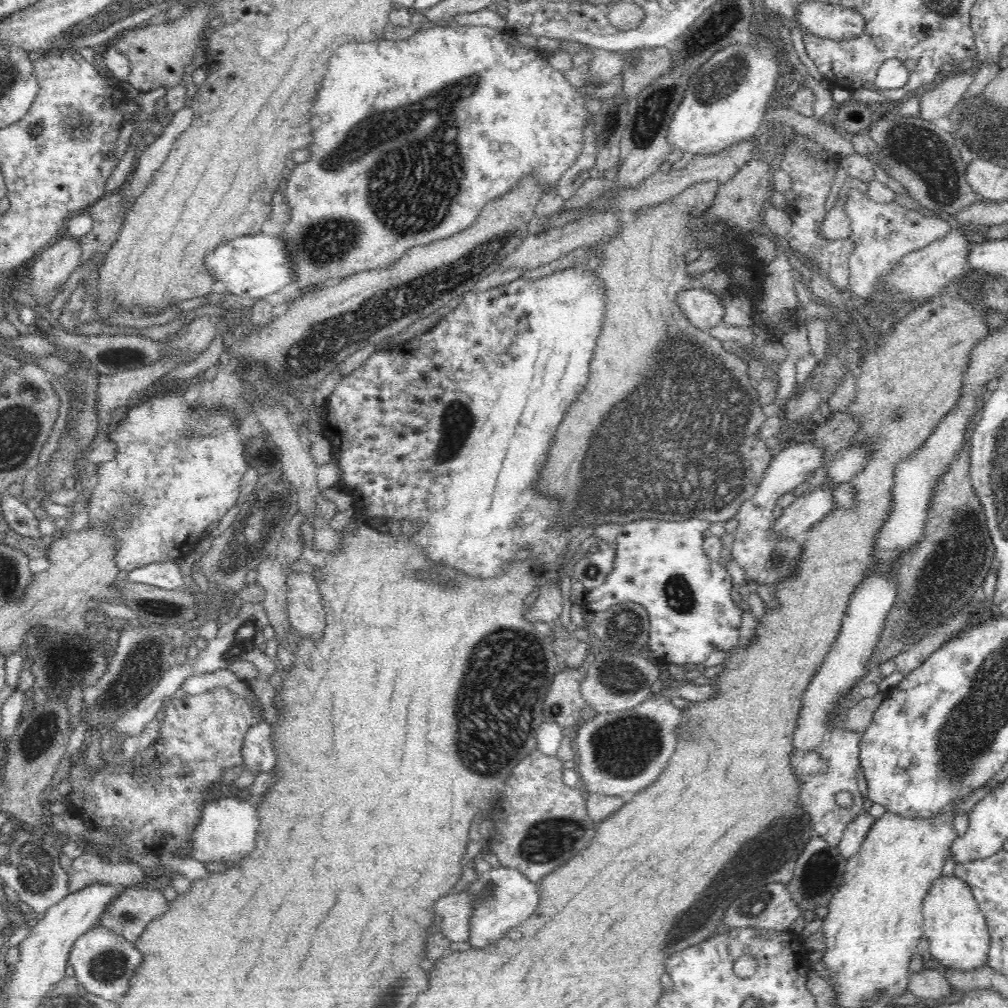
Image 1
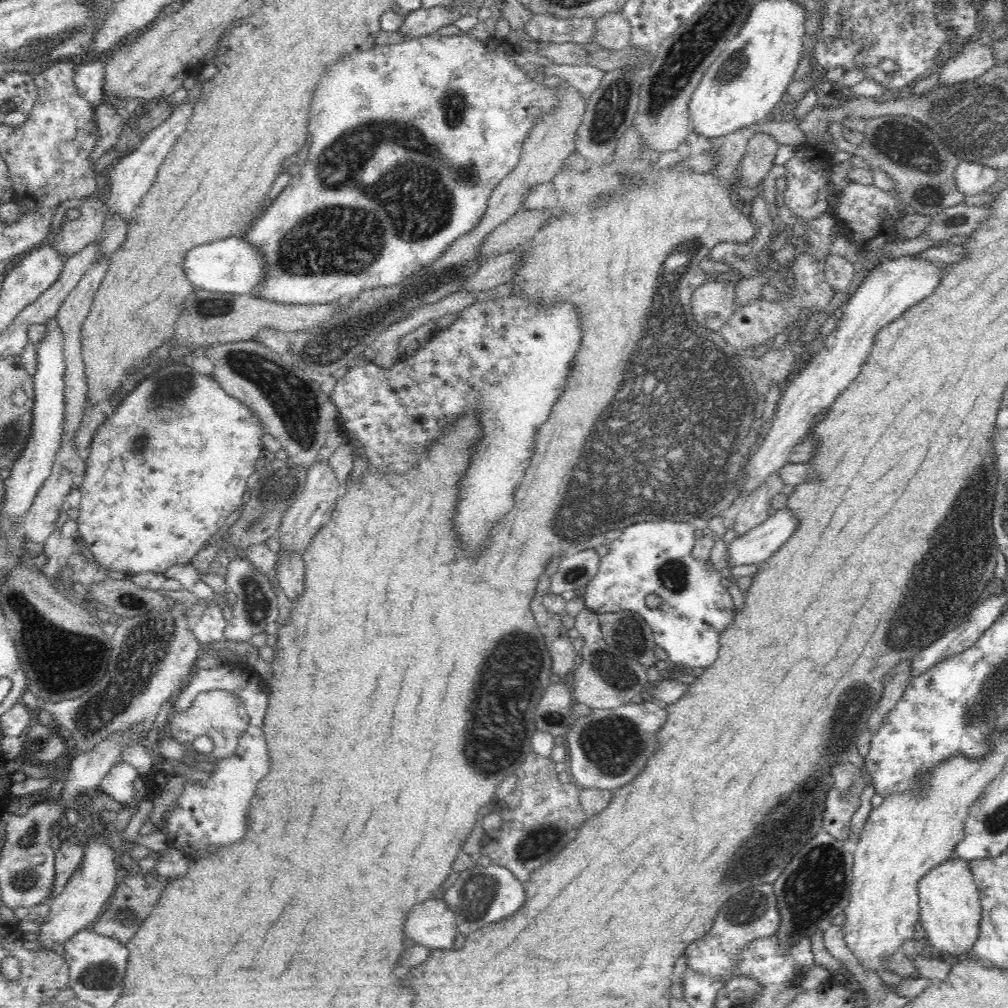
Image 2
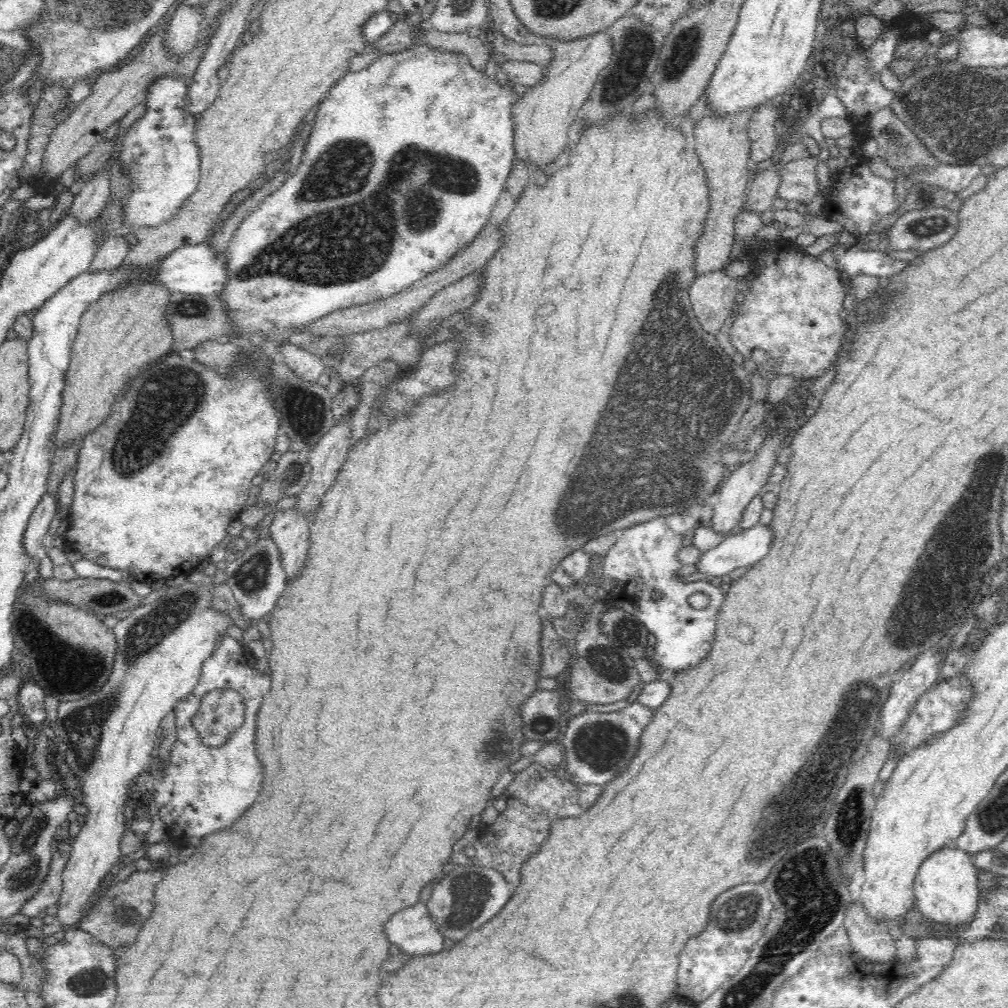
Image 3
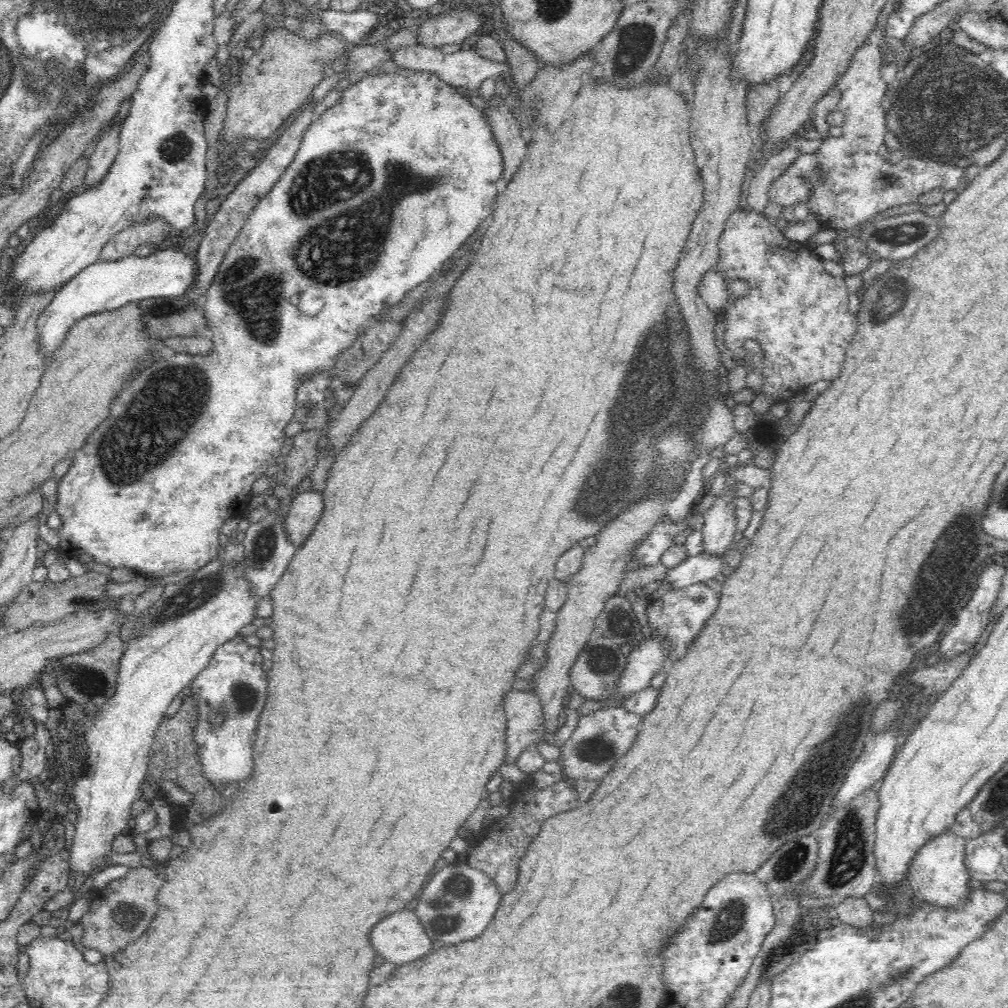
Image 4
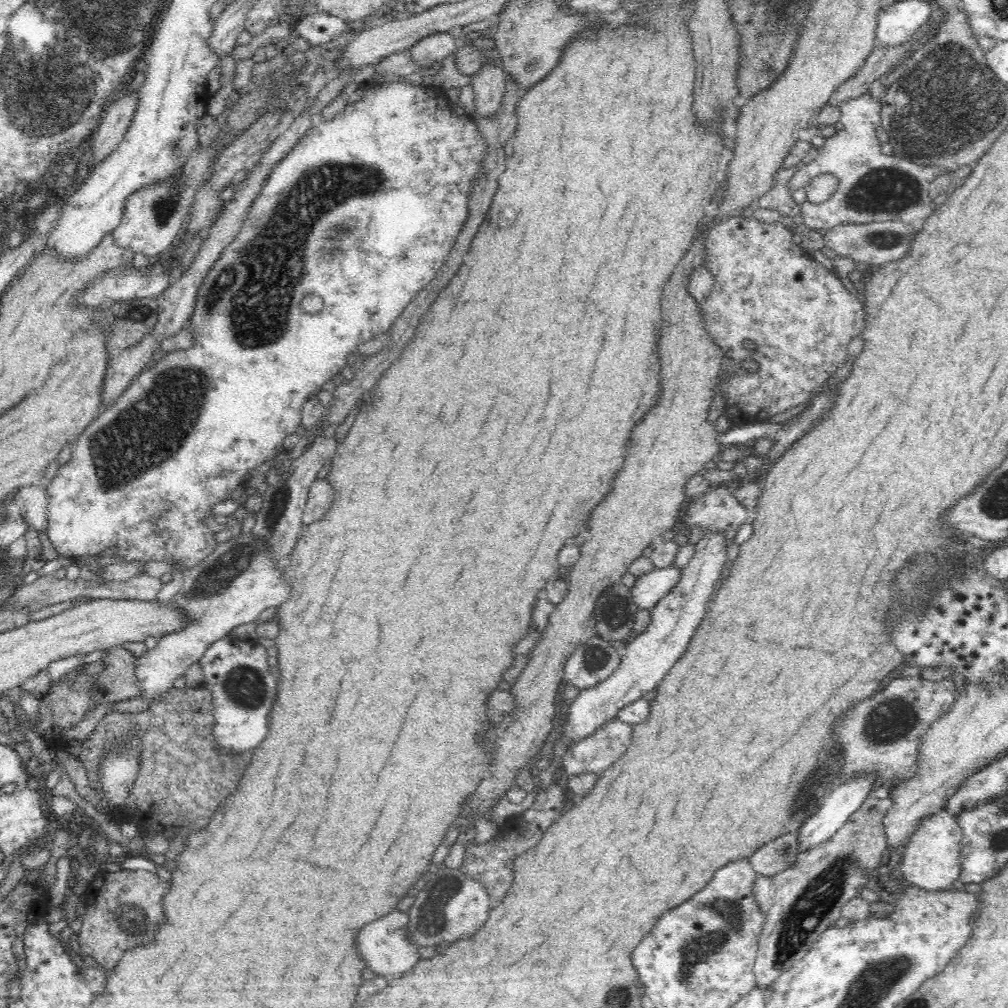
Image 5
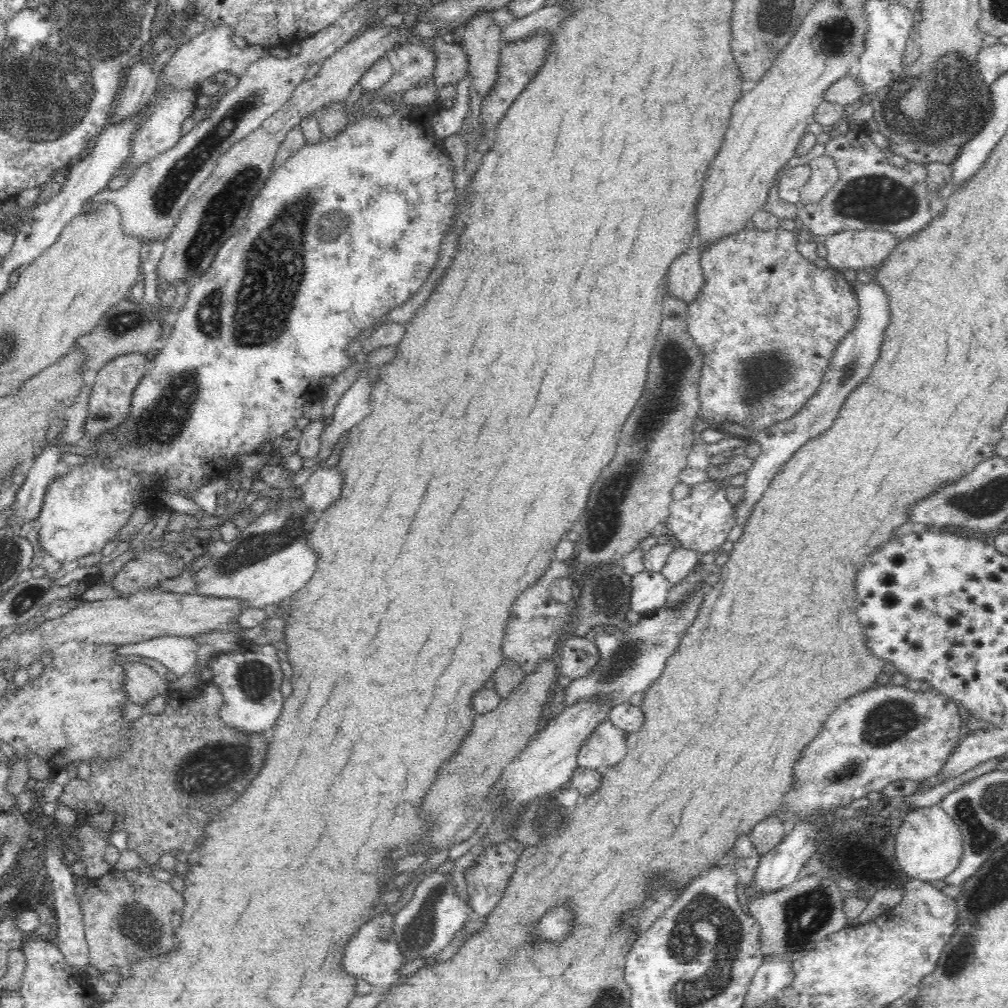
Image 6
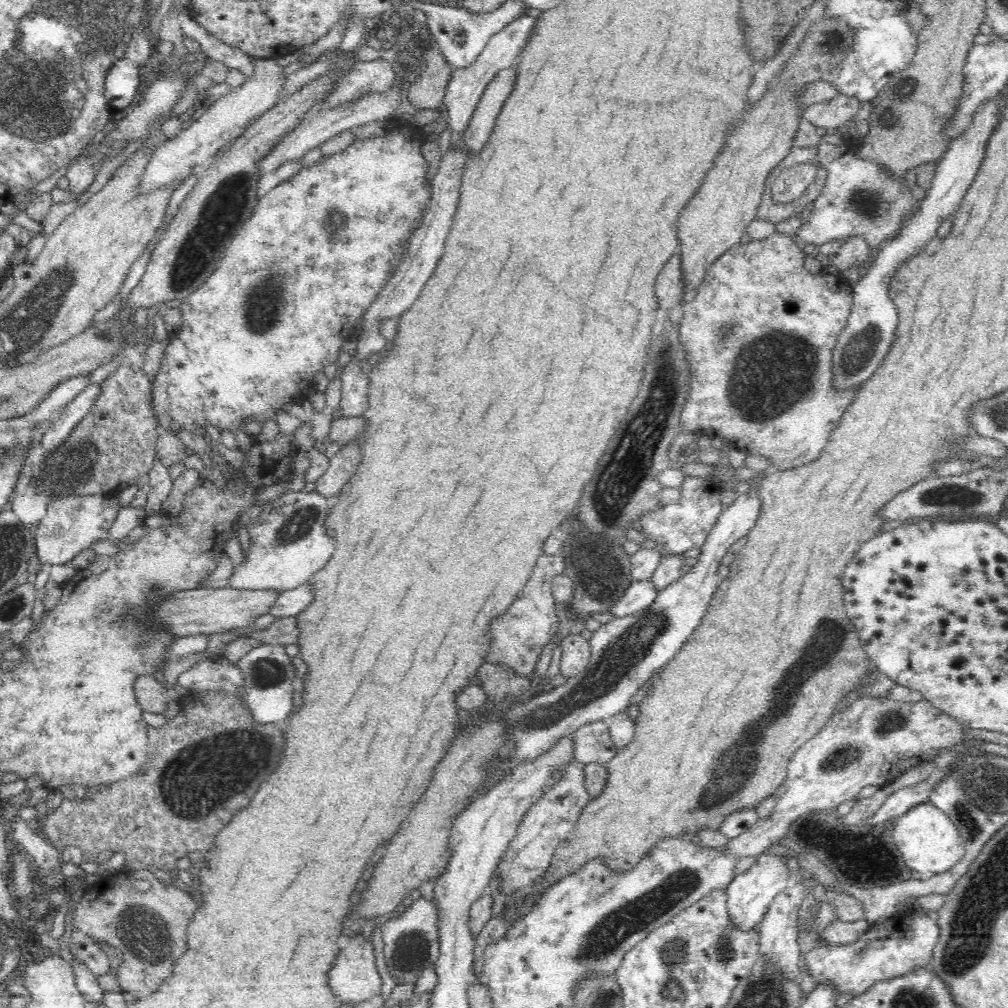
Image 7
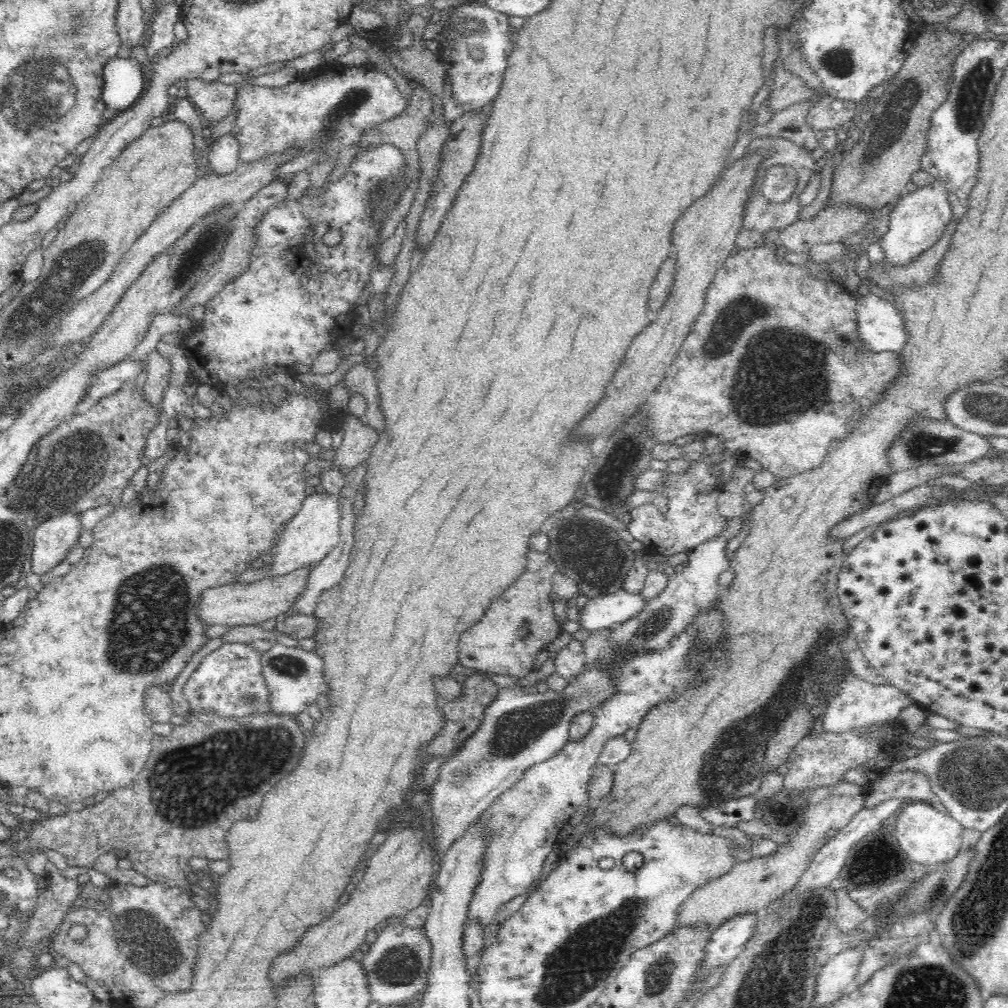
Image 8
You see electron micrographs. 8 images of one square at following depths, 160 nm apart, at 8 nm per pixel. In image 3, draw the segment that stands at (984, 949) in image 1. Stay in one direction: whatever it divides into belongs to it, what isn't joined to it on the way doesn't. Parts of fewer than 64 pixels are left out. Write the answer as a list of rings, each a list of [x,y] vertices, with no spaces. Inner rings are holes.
[[[946,846],[942,850],[934,851],[918,870],[914,882],[915,904],[919,911],[932,922],[948,926],[940,931],[959,931],[973,918],[978,908],[979,872],[971,862],[971,854],[956,848]]]

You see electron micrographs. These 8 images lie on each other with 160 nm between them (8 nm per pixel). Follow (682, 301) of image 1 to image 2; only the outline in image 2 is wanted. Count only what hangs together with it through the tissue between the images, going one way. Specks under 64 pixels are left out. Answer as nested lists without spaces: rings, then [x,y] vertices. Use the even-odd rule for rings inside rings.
[[[710,279],[701,284],[691,296],[691,309],[698,325],[713,332],[720,332],[722,326],[728,322],[737,308],[734,300],[736,288],[737,284],[734,283],[734,280],[726,283],[726,281]]]

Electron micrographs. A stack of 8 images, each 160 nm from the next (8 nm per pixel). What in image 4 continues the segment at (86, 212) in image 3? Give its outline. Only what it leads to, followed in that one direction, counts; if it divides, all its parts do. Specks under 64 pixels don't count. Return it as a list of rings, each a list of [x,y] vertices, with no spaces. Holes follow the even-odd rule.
[[[114,122],[106,126],[97,138],[97,144],[88,160],[84,183],[90,187],[96,186],[108,174],[119,151],[118,140],[121,136],[121,123]]]

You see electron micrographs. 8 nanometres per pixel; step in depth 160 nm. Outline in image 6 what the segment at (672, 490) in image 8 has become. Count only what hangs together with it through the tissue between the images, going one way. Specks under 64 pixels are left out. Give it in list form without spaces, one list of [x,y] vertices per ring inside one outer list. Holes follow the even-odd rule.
[[[708,480],[692,485],[687,497],[674,499],[669,506],[668,518],[662,524],[677,547],[690,548],[704,554],[726,542],[730,530],[740,522],[737,522],[735,507],[727,499],[727,488],[716,486]]]

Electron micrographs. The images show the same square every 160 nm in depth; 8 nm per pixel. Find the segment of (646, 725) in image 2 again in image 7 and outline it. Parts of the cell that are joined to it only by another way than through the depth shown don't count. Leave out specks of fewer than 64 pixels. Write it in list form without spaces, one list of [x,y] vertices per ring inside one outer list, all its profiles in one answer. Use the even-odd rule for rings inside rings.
[[[606,721],[590,722],[573,732],[573,747],[576,761],[606,765],[616,756],[618,750],[610,736]]]

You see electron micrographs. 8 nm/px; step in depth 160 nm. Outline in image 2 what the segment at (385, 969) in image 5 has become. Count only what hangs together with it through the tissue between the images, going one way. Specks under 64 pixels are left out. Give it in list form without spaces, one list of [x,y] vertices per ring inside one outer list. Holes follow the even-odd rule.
[[[442,899],[416,904],[406,918],[404,934],[416,945],[434,949],[452,949],[458,929],[456,915]]]

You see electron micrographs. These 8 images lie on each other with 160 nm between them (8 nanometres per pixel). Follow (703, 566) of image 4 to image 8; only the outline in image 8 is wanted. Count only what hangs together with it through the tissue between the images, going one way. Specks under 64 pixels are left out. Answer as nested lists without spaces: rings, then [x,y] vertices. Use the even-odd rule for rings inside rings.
[[[624,589],[610,594],[590,597],[586,606],[579,611],[579,624],[586,630],[600,630],[618,626],[630,620],[647,605],[640,593],[630,594]]]

